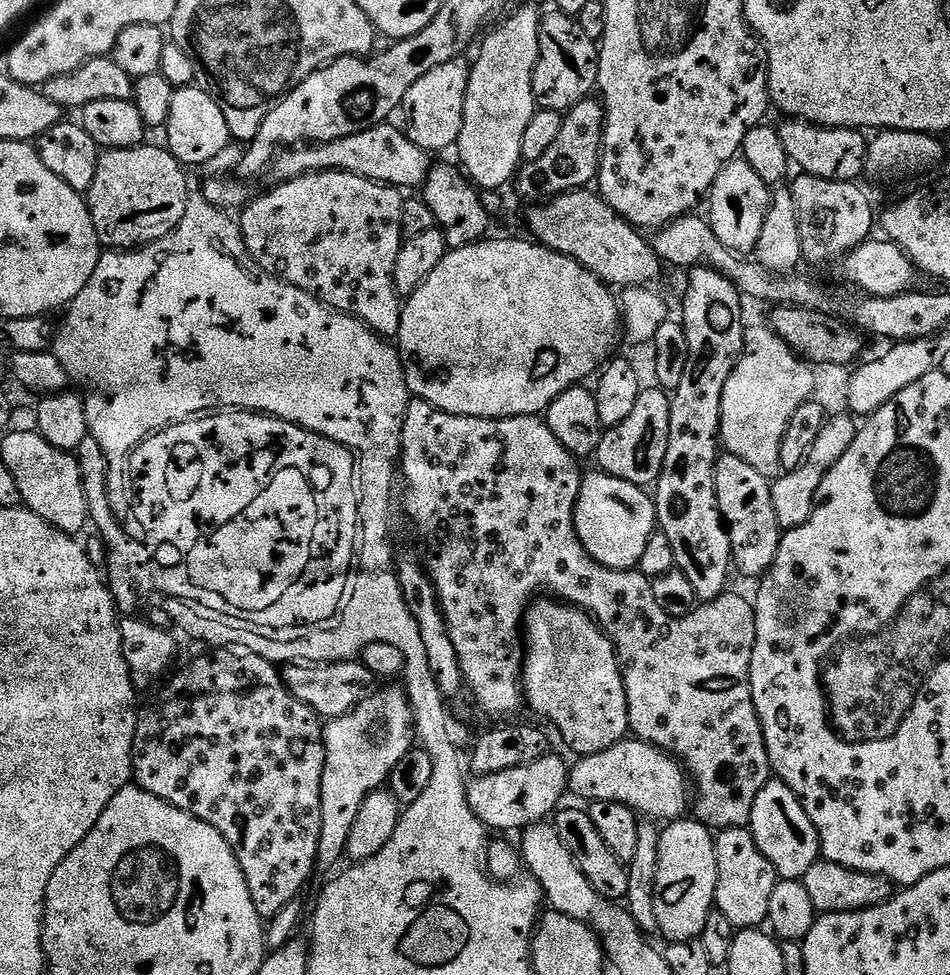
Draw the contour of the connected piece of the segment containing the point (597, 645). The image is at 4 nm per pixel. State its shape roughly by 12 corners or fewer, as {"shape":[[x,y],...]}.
{"shape":[[524,613],[527,707],[577,757],[629,735],[624,673],[588,613]]}

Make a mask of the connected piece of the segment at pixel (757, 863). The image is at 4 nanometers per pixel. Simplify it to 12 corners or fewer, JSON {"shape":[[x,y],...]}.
{"shape":[[751,827],[715,833],[715,911],[767,921],[778,877]]}

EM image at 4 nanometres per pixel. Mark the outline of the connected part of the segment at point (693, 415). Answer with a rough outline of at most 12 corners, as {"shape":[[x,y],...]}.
{"shape":[[687,273],[688,361],[671,393],[656,523],[697,601],[733,571],[718,506],[722,394],[742,293]]}

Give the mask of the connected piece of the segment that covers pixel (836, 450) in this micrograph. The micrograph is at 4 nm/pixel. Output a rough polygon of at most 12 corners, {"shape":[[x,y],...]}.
{"shape":[[829,415],[806,462],[771,481],[781,529],[807,522],[850,450],[855,415]]}

